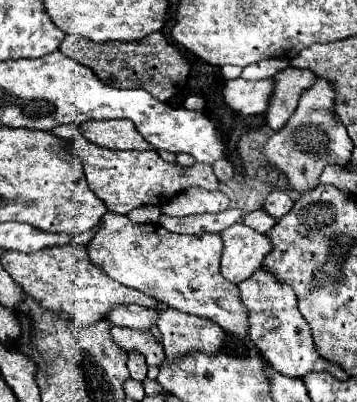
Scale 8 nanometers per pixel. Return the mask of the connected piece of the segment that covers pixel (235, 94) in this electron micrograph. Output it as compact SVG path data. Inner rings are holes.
M236 78L236 80L228 80L222 90L226 104L242 116L266 112L272 92L274 92L272 78L259 81Z

